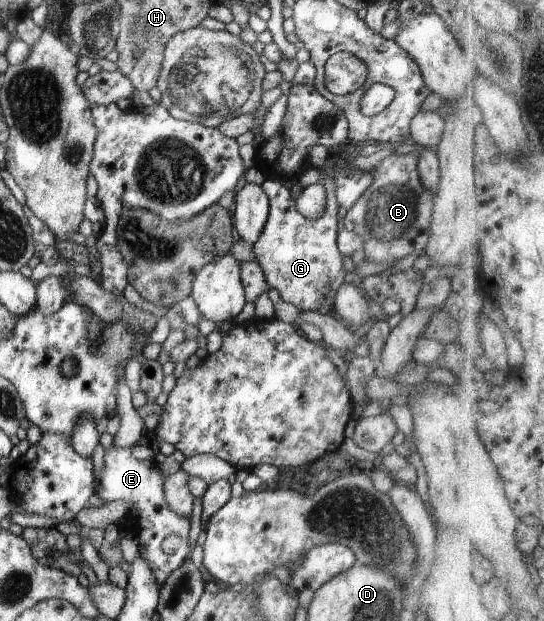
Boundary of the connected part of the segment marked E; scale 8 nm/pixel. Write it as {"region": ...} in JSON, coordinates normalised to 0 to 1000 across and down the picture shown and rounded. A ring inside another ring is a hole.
{"region":[[[208,713],[193,723],[191,752],[184,757],[182,768],[175,771],[175,794],[191,810],[202,810],[210,805],[230,805],[237,808],[237,826],[244,828],[246,839],[241,850],[244,858],[256,868],[256,895],[274,908],[281,918],[281,931],[296,944],[314,921],[333,915],[347,895],[347,844],[349,834],[340,834],[318,820],[311,818],[301,794],[301,776],[305,767],[292,757],[289,747],[278,741],[267,741],[265,736],[248,736],[239,731],[243,721],[215,721]],[[307,863],[329,863],[335,874],[318,892],[303,892],[296,876]]]}

